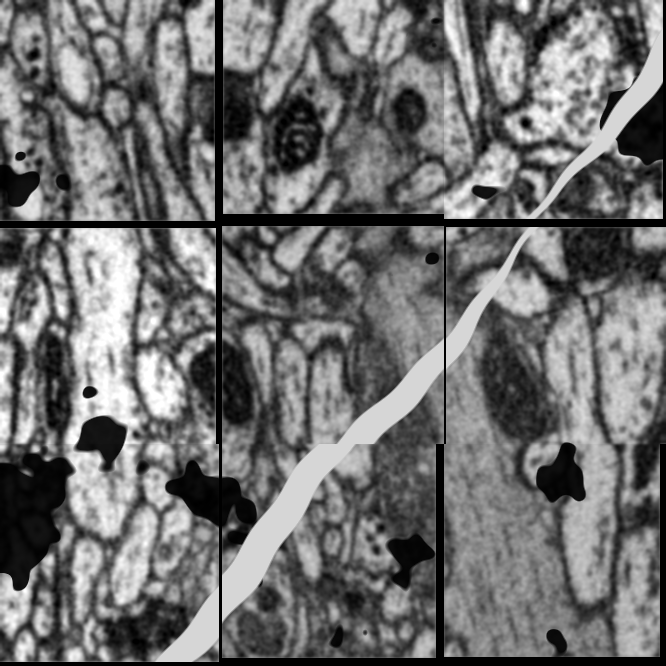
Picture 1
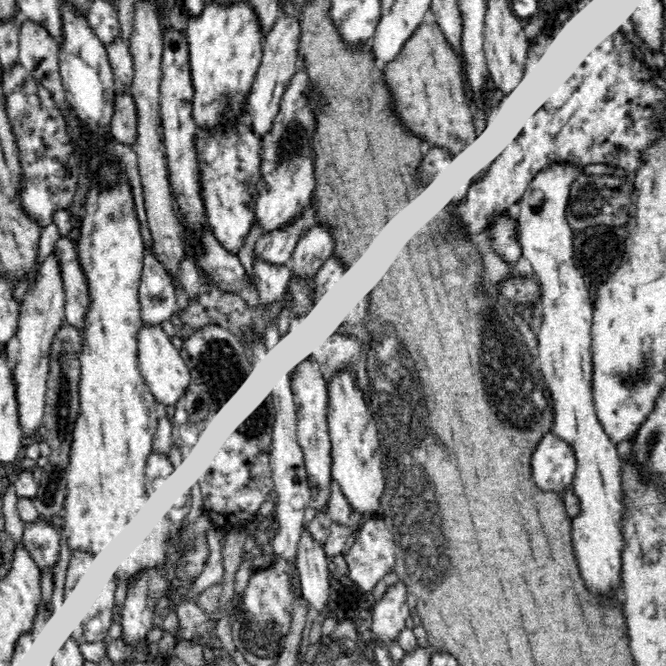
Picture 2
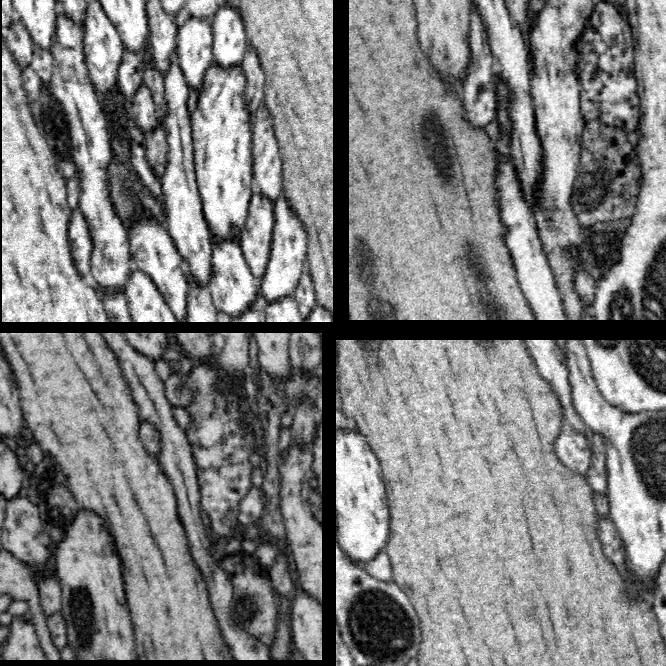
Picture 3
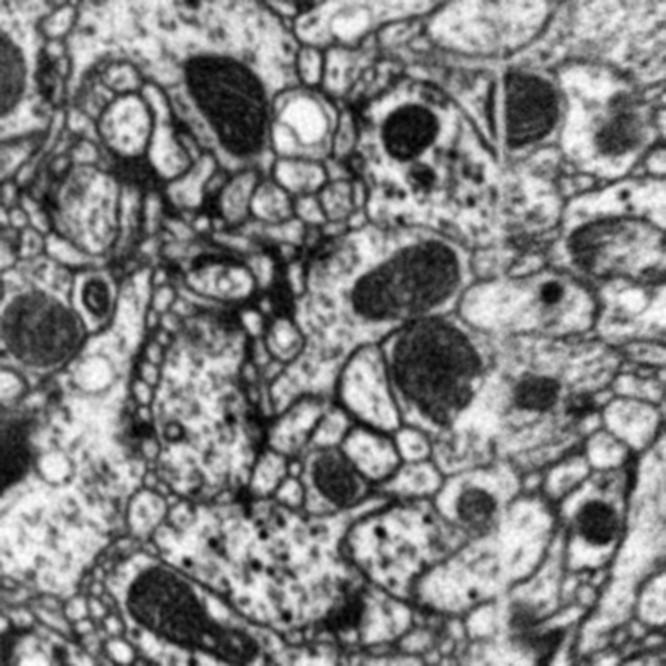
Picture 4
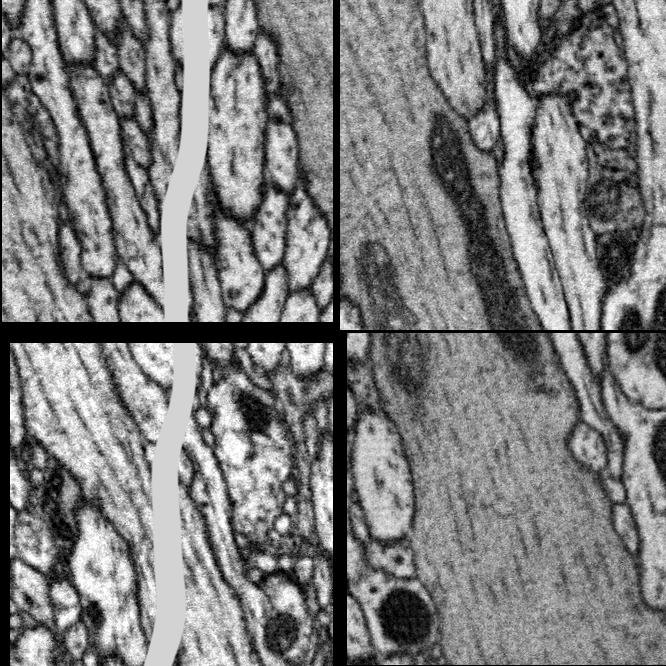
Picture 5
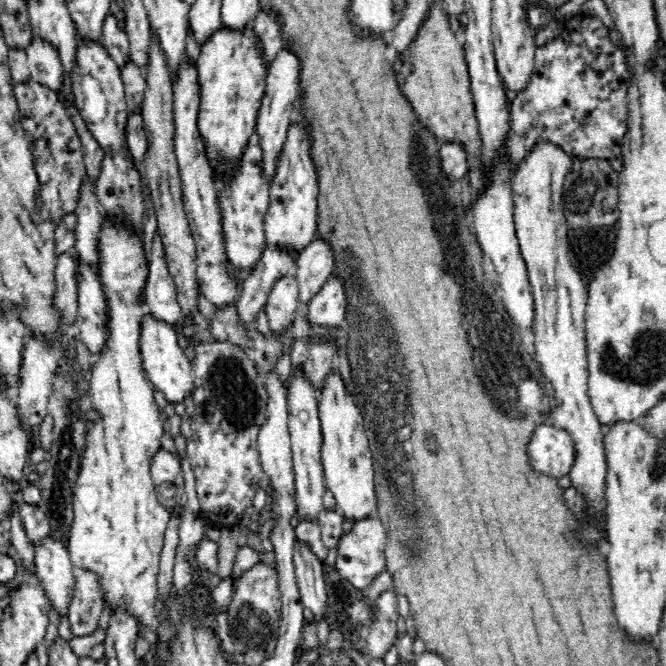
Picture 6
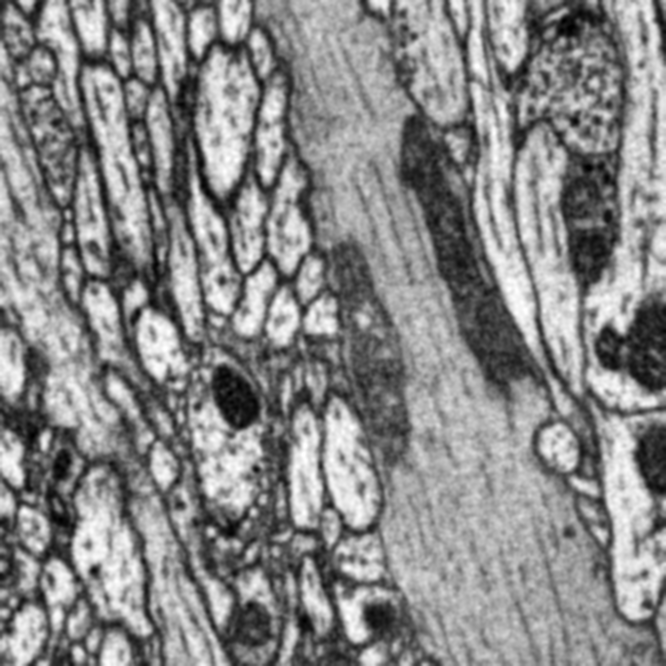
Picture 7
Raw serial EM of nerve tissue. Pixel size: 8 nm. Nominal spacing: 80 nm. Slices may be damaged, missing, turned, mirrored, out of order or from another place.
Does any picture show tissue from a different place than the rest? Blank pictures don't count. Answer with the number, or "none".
4

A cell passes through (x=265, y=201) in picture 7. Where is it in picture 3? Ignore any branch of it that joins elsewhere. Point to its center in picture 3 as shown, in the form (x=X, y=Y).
(x=256, y=240)

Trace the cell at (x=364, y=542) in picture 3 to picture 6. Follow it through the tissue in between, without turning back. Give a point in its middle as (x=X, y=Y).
(x=348, y=467)

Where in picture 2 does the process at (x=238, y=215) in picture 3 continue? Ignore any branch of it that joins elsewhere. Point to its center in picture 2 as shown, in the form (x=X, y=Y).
(x=225, y=46)

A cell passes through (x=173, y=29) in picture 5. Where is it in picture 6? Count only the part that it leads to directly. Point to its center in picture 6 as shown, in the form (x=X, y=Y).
(x=204, y=17)

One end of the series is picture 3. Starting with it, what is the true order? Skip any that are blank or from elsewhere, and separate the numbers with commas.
3, 5, 7, 6, 2, 1

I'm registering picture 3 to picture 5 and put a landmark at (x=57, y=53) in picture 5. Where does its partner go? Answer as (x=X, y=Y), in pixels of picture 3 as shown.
(x=80, y=55)

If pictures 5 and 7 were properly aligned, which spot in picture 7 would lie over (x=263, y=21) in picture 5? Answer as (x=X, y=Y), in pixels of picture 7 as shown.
(x=252, y=31)

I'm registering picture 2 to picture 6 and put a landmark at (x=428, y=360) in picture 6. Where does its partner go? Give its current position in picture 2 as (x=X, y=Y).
(x=440, y=371)

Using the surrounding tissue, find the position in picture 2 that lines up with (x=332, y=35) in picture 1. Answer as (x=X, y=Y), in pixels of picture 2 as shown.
(x=328, y=39)

